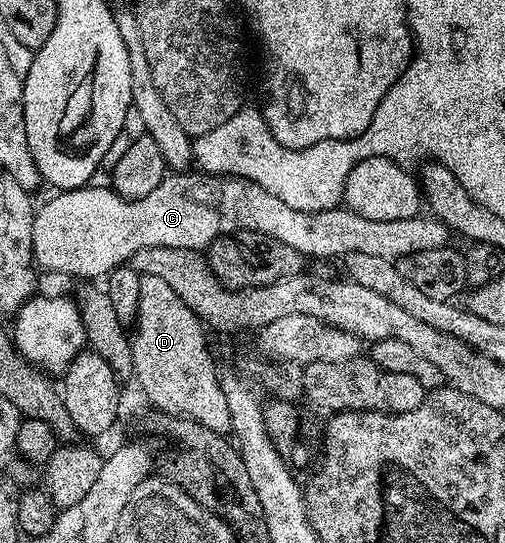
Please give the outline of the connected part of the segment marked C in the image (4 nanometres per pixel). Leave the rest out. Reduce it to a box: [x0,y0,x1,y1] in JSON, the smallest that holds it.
[33,173,453,281]

